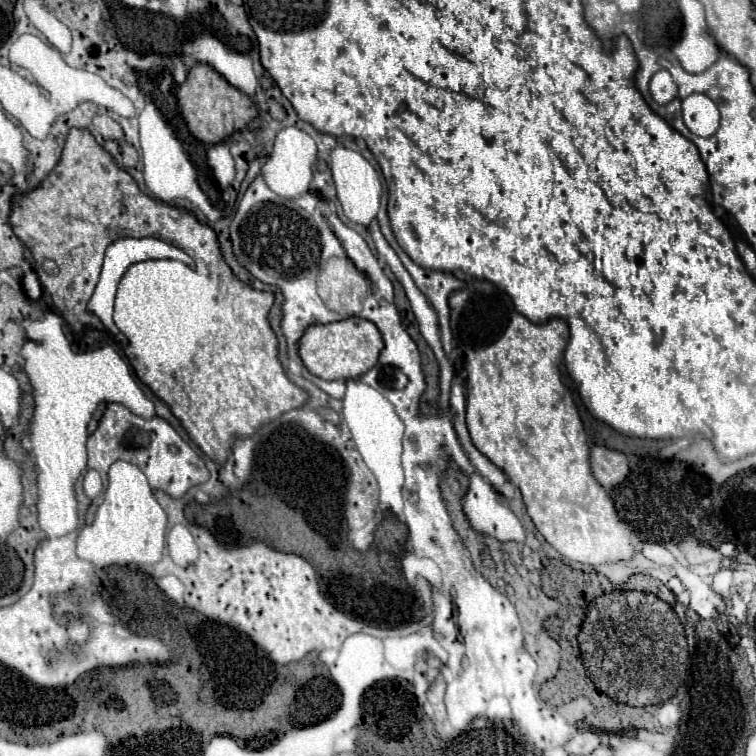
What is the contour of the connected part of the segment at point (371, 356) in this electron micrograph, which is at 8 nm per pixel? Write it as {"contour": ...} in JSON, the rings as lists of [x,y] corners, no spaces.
{"contour":[[[349,317],[329,325],[311,325],[301,337],[301,359],[305,367],[321,379],[357,379],[377,365],[383,349],[383,337],[379,329],[361,317]]]}

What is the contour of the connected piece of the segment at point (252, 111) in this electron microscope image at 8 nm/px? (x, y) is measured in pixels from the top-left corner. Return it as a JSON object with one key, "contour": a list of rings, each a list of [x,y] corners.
{"contour":[[[197,65],[189,71],[187,81],[177,89],[179,107],[189,125],[189,131],[203,143],[217,145],[229,139],[235,131],[243,131],[257,117],[257,107],[249,95],[229,85],[225,77],[221,77],[209,65]]]}

